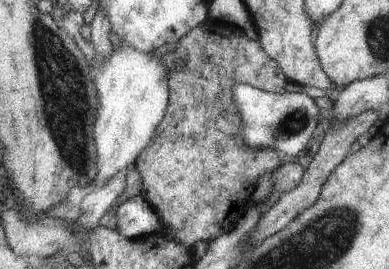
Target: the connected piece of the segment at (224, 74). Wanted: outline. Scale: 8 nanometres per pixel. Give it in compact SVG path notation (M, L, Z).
M208 18L178 39L174 48L164 53L160 60L167 70L170 98L151 143L136 156L134 164L141 178L142 198L151 204L164 229L174 230L172 240L191 248L198 240L214 240L237 226L240 216L250 204L256 180L282 163L281 155L272 148L248 148L240 142L240 112L236 112L236 104L232 102L232 87L245 84L278 94L284 91L288 80L279 63L263 51L256 38L248 37L233 25Z

